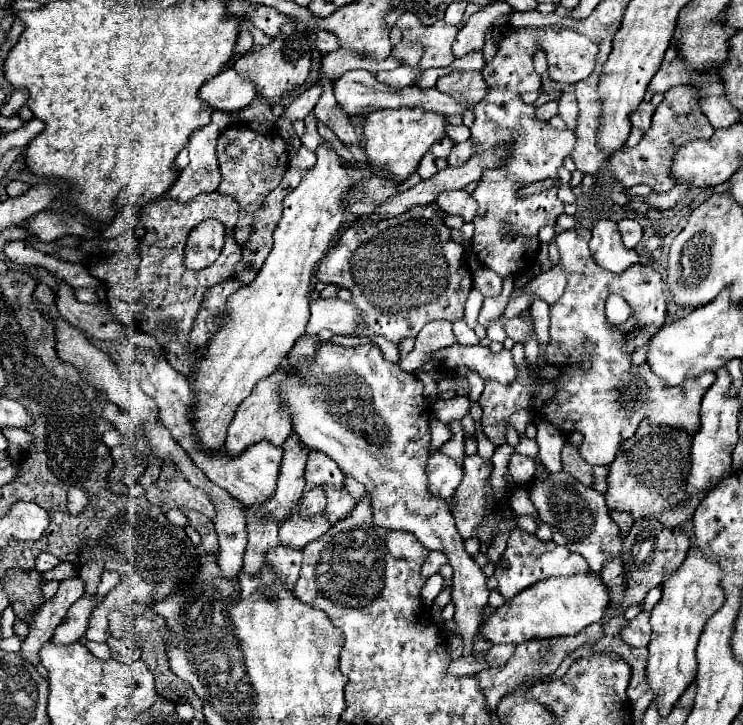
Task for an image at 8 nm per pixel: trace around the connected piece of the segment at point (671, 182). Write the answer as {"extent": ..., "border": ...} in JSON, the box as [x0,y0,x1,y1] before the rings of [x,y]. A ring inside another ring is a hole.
{"extent":[606,85,714,193],"border":[[[678,85],[678,87],[670,87],[664,93],[662,103],[656,107],[654,117],[652,117],[652,125],[650,129],[644,133],[644,137],[640,139],[640,143],[636,147],[622,147],[622,151],[614,153],[608,157],[606,167],[610,171],[610,175],[622,183],[626,189],[632,189],[636,185],[648,185],[652,191],[656,193],[666,193],[676,185],[676,179],[672,177],[672,161],[674,161],[674,153],[680,145],[684,145],[686,141],[692,139],[708,139],[714,133],[714,127],[708,125],[706,115],[700,111],[700,91],[694,85]]]}

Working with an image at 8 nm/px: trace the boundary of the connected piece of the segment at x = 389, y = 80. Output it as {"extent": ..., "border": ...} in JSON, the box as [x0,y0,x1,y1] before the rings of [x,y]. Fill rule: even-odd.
{"extent":[376,67,420,89],"border":[[[398,67],[398,69],[394,69],[394,71],[378,73],[376,79],[382,81],[382,83],[386,83],[386,85],[390,85],[390,87],[400,89],[400,87],[408,87],[408,85],[412,85],[418,73],[420,73],[420,71],[412,71],[412,69],[408,69],[408,67]]]}

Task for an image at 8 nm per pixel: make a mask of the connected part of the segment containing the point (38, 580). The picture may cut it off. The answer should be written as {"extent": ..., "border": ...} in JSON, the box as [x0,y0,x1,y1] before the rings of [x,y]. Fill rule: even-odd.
{"extent":[2,571,44,623],"border":[[[38,571],[8,573],[8,581],[2,581],[2,587],[8,593],[14,613],[26,623],[30,623],[38,609],[44,605],[44,583]]]}

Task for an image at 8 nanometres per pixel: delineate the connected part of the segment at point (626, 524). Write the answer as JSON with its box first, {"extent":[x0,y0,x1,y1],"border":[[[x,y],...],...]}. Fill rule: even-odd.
{"extent":[610,511,632,535],"border":[[[610,511],[610,517],[612,517],[612,521],[620,527],[620,531],[622,531],[622,535],[626,535],[628,533],[628,529],[632,527],[632,517],[628,517],[628,513],[624,513],[624,511]]]}

